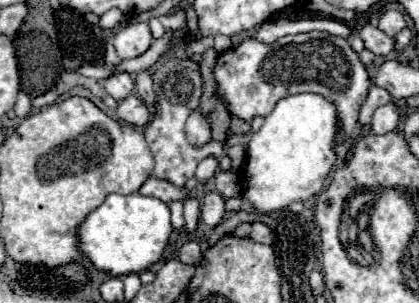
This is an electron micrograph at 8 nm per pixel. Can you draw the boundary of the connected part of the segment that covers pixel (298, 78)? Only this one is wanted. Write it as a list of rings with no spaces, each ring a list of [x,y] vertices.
[[[325,32],[283,36],[271,44],[247,38],[219,54],[213,76],[217,82],[217,98],[225,104],[227,112],[247,122],[255,116],[265,118],[271,114],[275,104],[287,94],[315,92],[329,98],[339,110],[341,132],[337,140],[345,140],[351,134],[371,86],[369,74],[349,42]]]

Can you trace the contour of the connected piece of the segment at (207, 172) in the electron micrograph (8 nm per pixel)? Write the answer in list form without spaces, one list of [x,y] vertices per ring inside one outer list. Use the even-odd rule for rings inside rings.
[[[205,158],[199,166],[197,166],[197,172],[195,172],[195,178],[201,182],[201,180],[207,180],[207,178],[211,178],[213,174],[215,174],[215,170],[217,170],[217,160],[215,158]]]

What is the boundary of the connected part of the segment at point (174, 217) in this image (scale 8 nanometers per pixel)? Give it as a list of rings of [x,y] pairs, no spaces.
[[[181,200],[171,202],[169,208],[171,208],[171,224],[173,224],[175,232],[179,232],[179,228],[185,226],[185,218],[183,218],[183,202],[181,202]]]

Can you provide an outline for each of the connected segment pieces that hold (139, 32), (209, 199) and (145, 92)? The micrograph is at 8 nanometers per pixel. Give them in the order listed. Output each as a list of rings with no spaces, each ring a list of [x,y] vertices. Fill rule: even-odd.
[[[137,22],[137,24],[123,26],[115,34],[113,44],[115,44],[115,50],[117,50],[121,60],[129,60],[129,58],[137,58],[137,56],[145,54],[149,50],[149,46],[153,44],[149,24],[147,22]]]
[[[209,192],[205,198],[203,198],[203,204],[201,204],[201,220],[215,228],[217,224],[223,222],[223,216],[225,216],[225,200],[221,194],[217,192]]]
[[[141,71],[135,78],[136,92],[139,98],[145,102],[146,105],[153,105],[155,103],[155,92],[153,90],[153,80],[151,80],[151,74],[147,74],[147,71]]]

